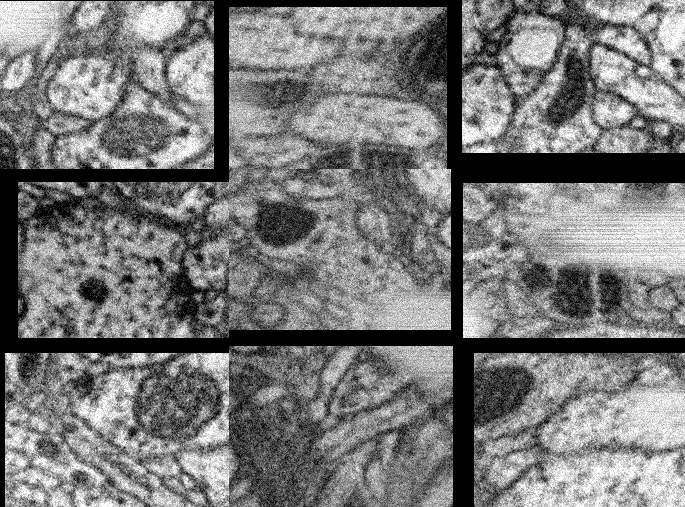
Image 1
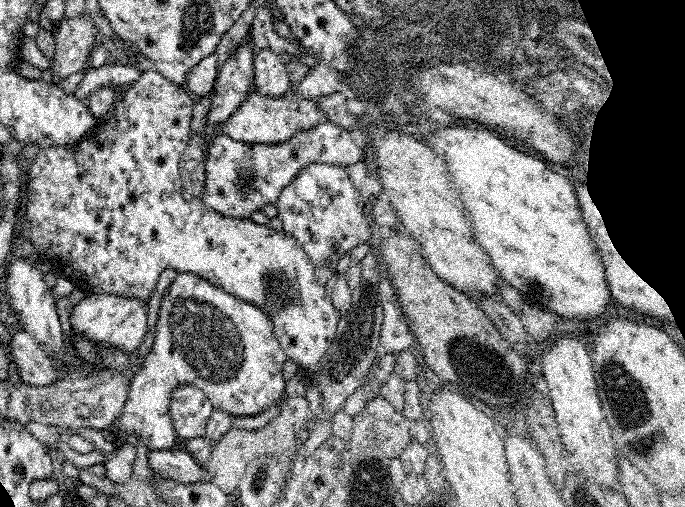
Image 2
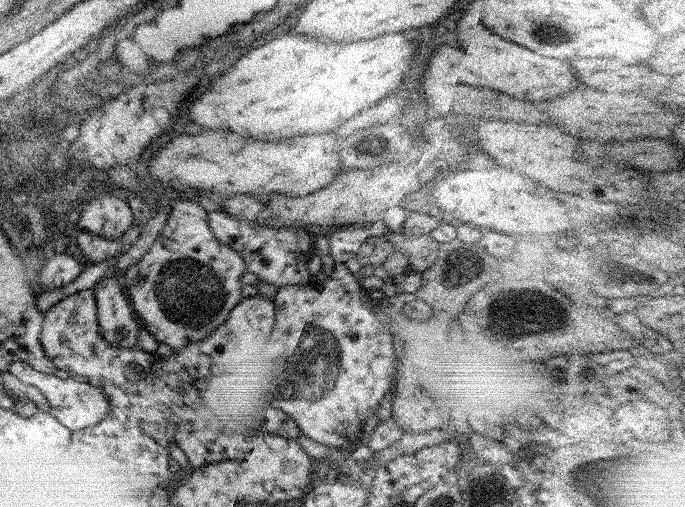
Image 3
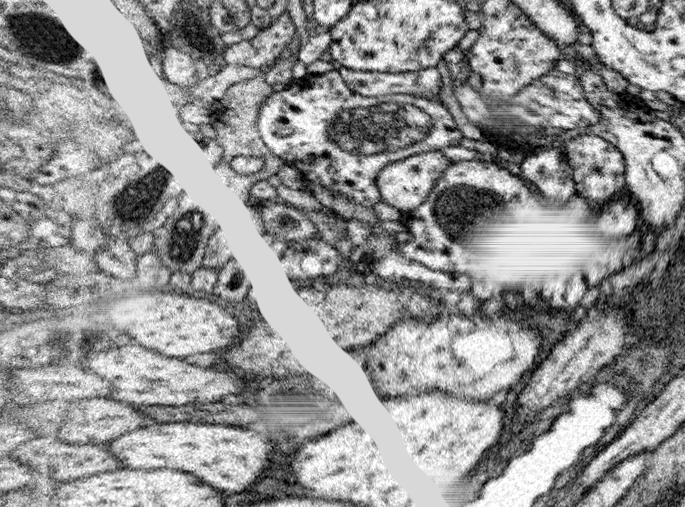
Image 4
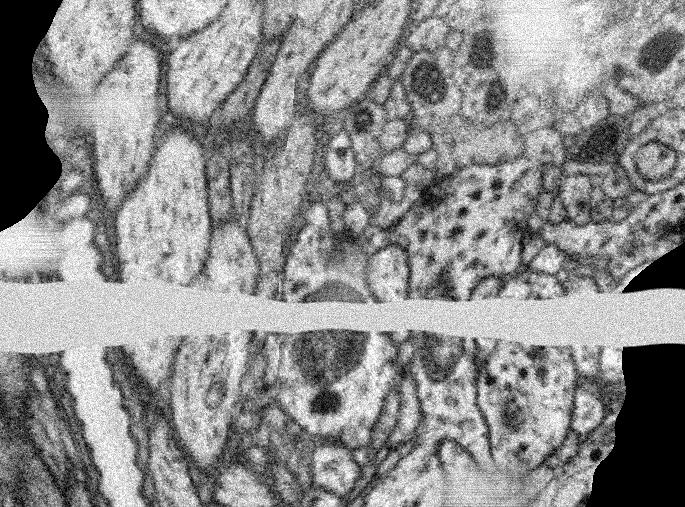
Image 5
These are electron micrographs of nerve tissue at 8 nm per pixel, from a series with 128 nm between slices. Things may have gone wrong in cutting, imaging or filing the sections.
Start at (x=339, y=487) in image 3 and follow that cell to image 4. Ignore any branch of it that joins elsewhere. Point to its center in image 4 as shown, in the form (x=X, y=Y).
(x=329, y=10)

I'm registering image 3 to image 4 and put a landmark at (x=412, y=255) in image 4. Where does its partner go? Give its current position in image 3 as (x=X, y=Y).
(x=261, y=263)

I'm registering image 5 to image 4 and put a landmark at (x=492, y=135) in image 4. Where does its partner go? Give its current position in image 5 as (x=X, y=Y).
(x=398, y=422)

